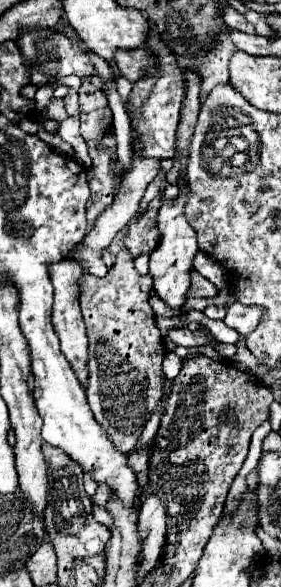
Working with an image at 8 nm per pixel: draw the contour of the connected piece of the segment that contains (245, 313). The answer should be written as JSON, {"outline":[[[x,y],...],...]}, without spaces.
{"outline":[[[234,302],[228,306],[224,324],[234,328],[240,336],[246,338],[256,328],[260,318],[262,318],[262,310],[258,310],[258,306],[242,306],[240,302]]]}

